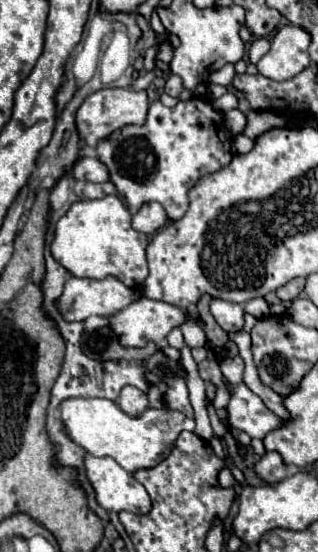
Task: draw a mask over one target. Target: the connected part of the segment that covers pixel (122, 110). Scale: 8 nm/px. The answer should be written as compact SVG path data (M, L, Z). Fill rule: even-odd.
M103 88L93 92L91 96L87 96L87 100L81 104L81 108L77 110L77 128L81 134L81 140L87 146L97 146L99 140L109 138L109 134L113 134L115 130L127 126L127 124L143 124L147 118L147 110L149 110L149 100L147 100L147 92L135 92L133 88Z

